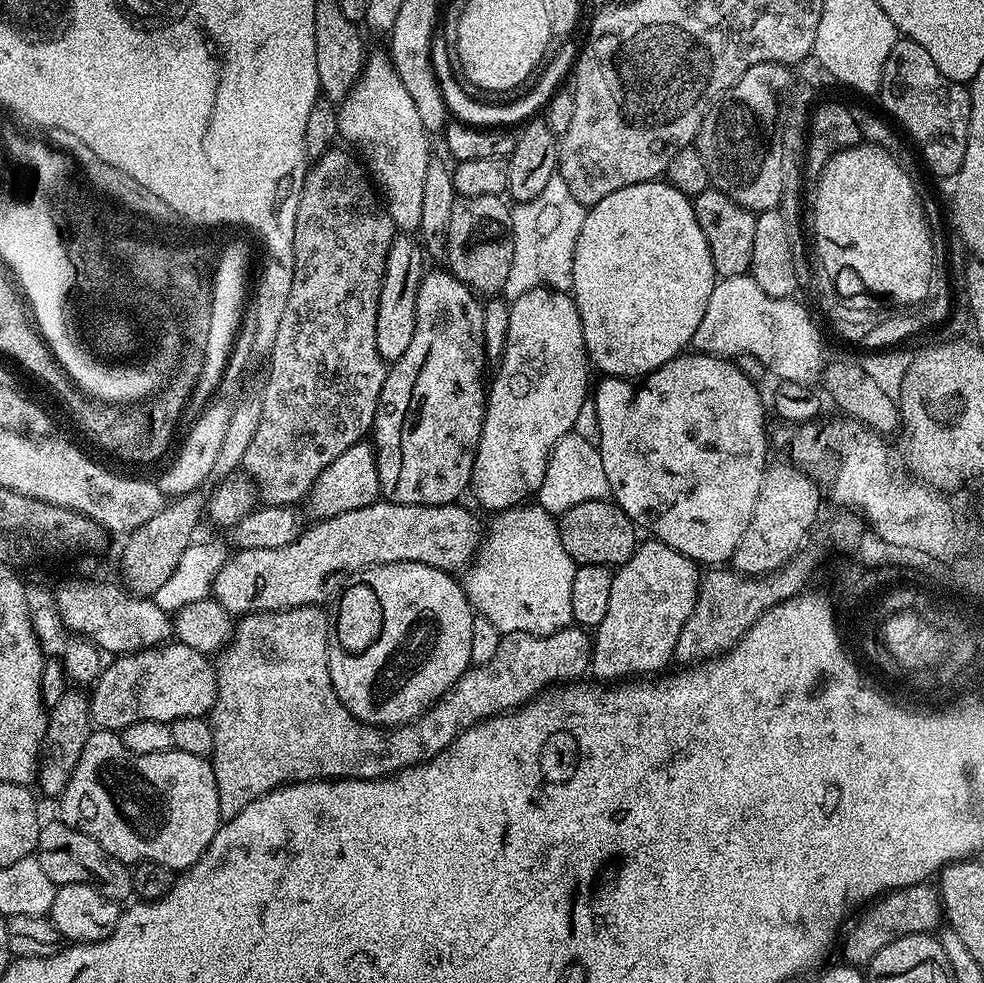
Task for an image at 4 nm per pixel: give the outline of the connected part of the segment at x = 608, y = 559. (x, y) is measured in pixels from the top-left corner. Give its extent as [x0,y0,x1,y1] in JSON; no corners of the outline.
[559,499,638,566]

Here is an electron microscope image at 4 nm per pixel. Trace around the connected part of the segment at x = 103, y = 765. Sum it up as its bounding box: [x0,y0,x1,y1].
[58,730,222,870]

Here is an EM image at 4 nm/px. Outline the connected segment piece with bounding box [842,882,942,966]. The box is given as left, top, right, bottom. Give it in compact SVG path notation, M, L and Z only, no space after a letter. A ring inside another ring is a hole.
M925 882L905 888L893 888L892 891L877 896L867 906L861 907L855 913L856 921L843 929L845 956L843 959L849 965L864 966L874 958L874 954L878 954L878 950L882 950L882 946L890 946L890 942L898 938L910 934L935 933L942 924L942 905L939 891L930 885L931 883Z

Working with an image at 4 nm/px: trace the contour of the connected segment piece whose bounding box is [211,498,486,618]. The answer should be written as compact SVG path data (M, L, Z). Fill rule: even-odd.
M381 498L358 510L317 519L313 528L305 527L289 545L278 549L239 549L237 556L229 555L212 580L211 595L233 617L239 618L249 612L281 612L311 604L327 605L327 600L332 595L333 599L356 573L378 564L418 562L449 574L459 573L475 561L486 535L485 525L480 525L479 518L462 505L460 502L434 506L402 505Z

